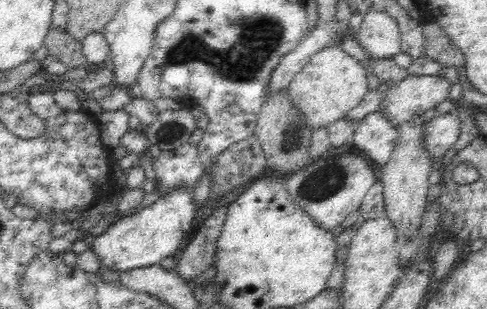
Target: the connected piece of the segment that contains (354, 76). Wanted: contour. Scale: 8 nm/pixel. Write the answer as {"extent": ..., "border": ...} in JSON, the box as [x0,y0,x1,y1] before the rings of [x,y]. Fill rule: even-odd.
{"extent":[286,41,370,131],"border":[[[338,41],[337,44],[326,46],[315,53],[294,76],[286,90],[291,103],[304,114],[313,131],[344,118],[348,112],[360,105],[370,91],[368,78],[367,63],[350,56]]]}

